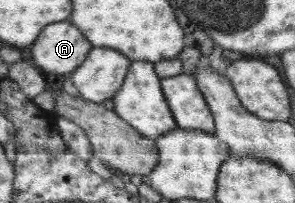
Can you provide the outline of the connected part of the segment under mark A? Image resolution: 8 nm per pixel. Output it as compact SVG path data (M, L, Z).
M62 21L52 23L42 32L42 39L33 43L34 66L44 74L70 75L89 56L94 45L86 41L85 33L78 27Z

